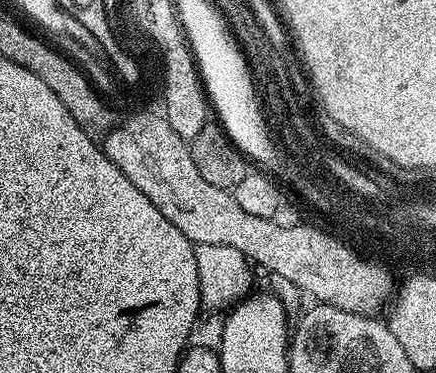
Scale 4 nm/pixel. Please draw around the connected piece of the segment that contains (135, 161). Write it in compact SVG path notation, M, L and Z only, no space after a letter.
M137 113L129 119L118 122L108 131L101 143L103 151L121 173L148 197L157 209L185 237L196 246L201 244L221 244L235 248L254 264L256 268L264 267L275 275L280 275L287 283L300 287L307 295L312 295L312 300L319 303L328 303L331 307L345 309L345 313L374 316L379 310L388 306L389 300L396 294L397 279L390 275L379 263L370 263L362 259L351 247L346 247L339 239L334 239L327 231L307 221L299 221L294 225L283 226L275 219L253 217L237 204L234 194L230 191L209 185L209 181L198 172L197 165L193 162L192 153L188 142L173 131L166 116L155 113Z

